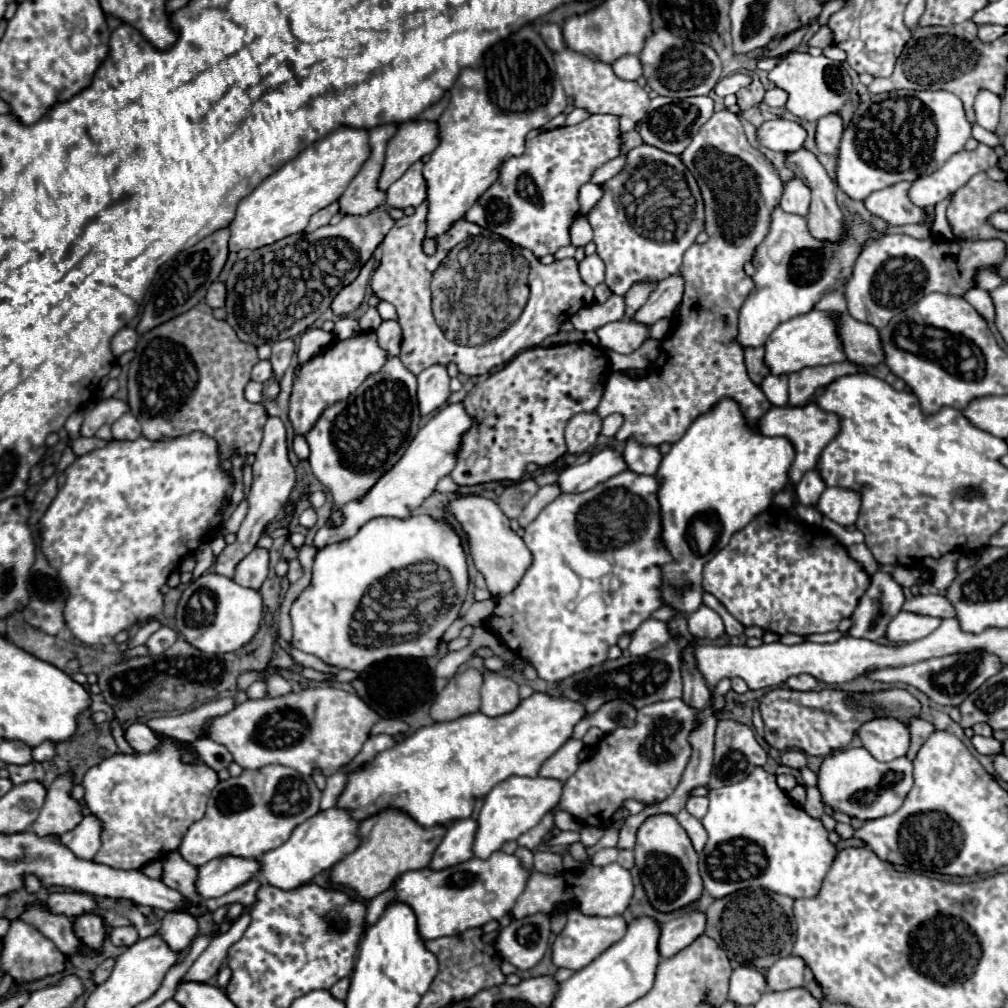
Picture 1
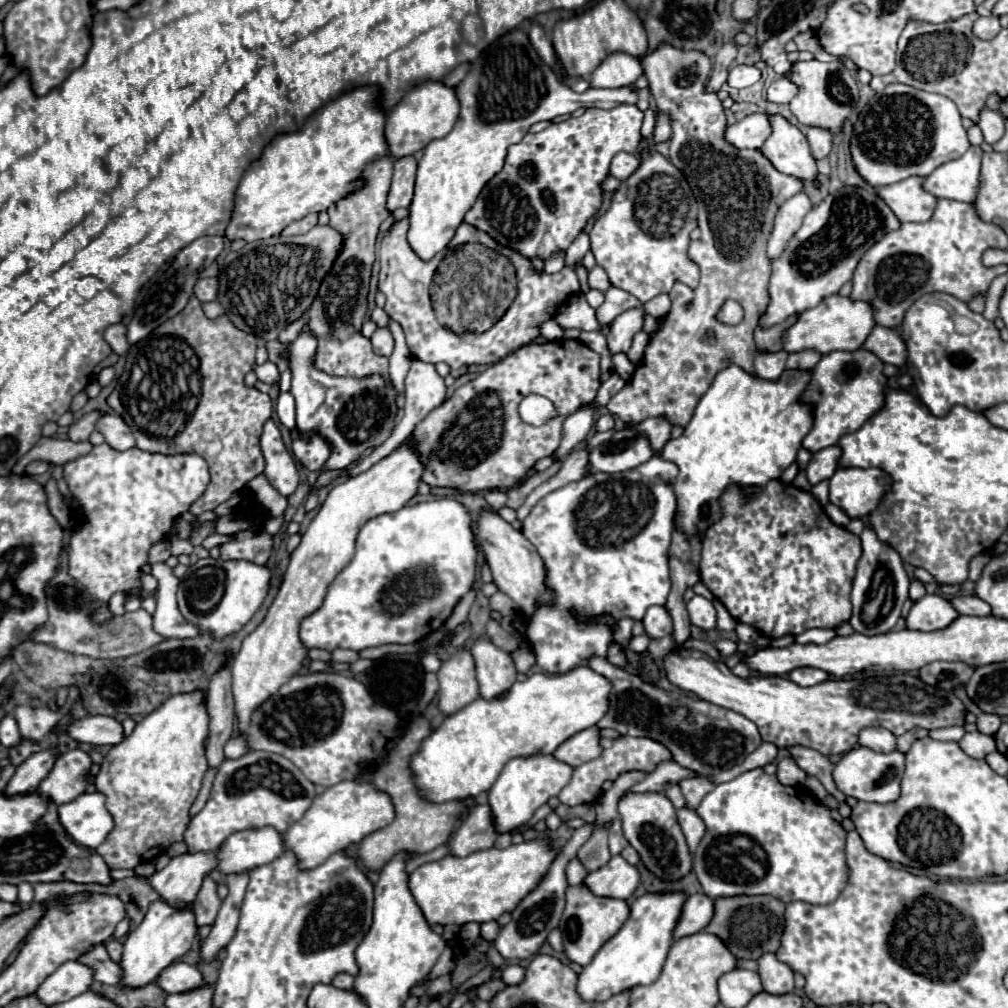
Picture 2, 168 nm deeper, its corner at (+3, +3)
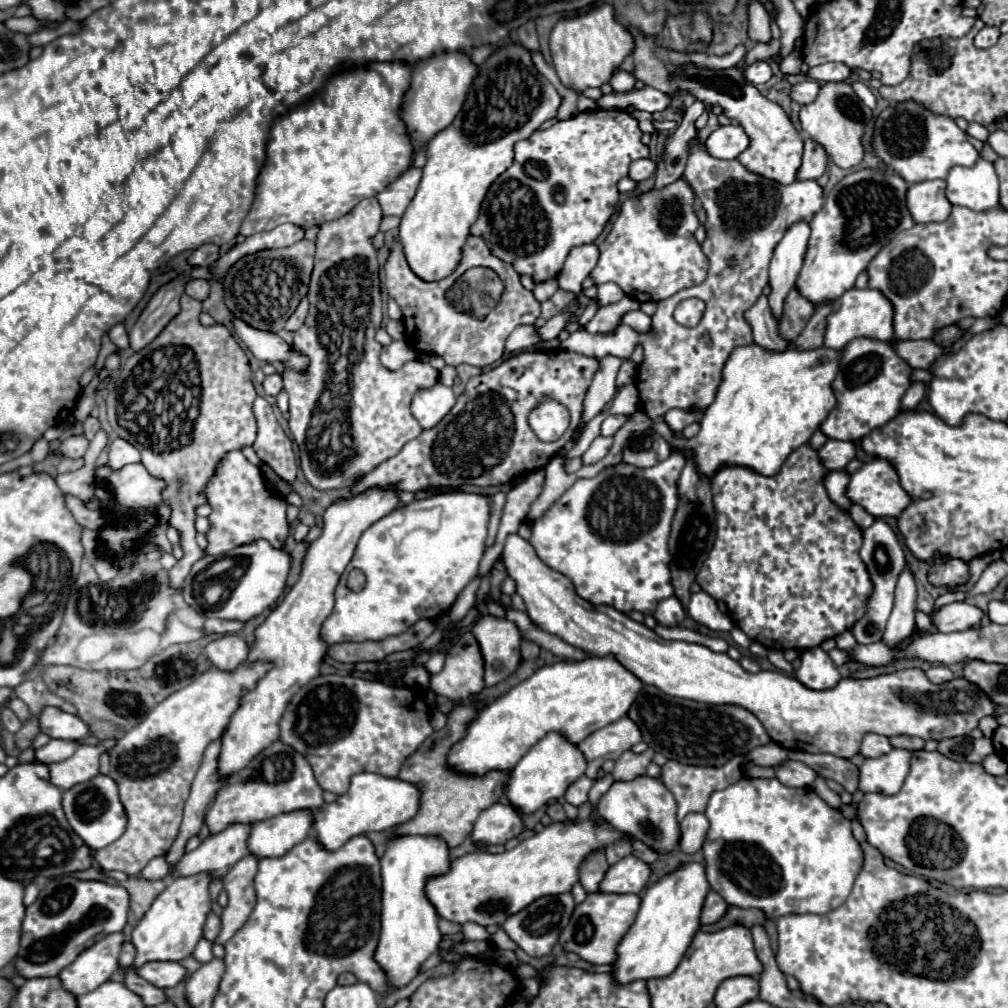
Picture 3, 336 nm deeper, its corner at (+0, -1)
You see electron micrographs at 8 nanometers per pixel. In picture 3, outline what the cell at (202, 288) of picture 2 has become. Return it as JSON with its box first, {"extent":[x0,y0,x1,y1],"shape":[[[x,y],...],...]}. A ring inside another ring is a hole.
{"extent":[186,280,210,300],"shape":[[[190,280],[186,284],[186,294],[196,298],[196,300],[204,300],[208,296],[210,290],[210,282],[208,280]]]}

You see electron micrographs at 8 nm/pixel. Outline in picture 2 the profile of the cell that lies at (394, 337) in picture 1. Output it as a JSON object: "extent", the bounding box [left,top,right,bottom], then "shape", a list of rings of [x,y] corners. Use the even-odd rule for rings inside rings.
{"extent":[371,328,395,356],"shape":[[[377,328],[373,332],[373,336],[371,336],[371,344],[373,344],[373,350],[377,354],[381,354],[381,356],[391,356],[393,346],[395,346],[393,336],[391,336],[391,332],[387,328]]]}

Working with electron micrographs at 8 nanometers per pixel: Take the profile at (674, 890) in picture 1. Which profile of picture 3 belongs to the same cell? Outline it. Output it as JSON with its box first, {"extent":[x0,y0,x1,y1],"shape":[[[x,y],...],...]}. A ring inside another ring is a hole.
{"extent":[596,776,680,852],"shape":[[[636,776],[628,782],[616,780],[610,790],[598,800],[596,810],[616,830],[632,836],[634,840],[642,840],[658,852],[670,852],[678,848],[680,828],[676,820],[676,802],[670,790],[658,778]]]}

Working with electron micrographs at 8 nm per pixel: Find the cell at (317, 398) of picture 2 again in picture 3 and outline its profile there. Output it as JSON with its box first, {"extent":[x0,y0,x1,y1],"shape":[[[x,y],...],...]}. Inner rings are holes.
{"extent":[232,318,308,370],"shape":[[[232,318],[232,326],[236,330],[236,336],[246,344],[246,348],[262,362],[284,362],[284,366],[294,370],[306,370],[308,358],[294,352],[290,344],[286,344],[278,334],[256,330],[242,322],[240,318]]]}

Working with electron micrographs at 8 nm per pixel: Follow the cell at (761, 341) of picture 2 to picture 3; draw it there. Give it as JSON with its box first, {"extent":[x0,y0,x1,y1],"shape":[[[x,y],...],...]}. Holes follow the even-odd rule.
{"extent":[778,288,814,342],"shape":[[[796,288],[790,290],[786,304],[784,304],[784,314],[782,314],[782,322],[778,322],[778,330],[780,336],[786,342],[792,342],[798,338],[800,330],[804,330],[806,322],[810,320],[810,316],[814,314],[814,304],[808,302]]]}

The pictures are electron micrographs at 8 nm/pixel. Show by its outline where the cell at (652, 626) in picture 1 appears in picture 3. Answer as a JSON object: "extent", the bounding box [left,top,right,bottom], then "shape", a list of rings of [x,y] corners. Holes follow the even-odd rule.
{"extent":[654,596,686,626],"shape":[[[672,596],[672,598],[664,598],[664,600],[658,604],[658,608],[656,608],[656,612],[654,612],[654,618],[656,618],[658,624],[676,626],[676,624],[680,624],[680,622],[686,618],[686,610],[684,610],[684,606],[680,604],[680,600],[678,600],[676,596]]]}

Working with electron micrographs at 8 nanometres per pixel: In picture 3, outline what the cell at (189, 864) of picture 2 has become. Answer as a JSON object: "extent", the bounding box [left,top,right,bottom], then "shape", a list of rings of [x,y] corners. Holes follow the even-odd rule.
{"extent":[170,826,252,880],"shape":[[[228,826],[228,830],[220,830],[220,834],[208,834],[196,850],[184,854],[170,878],[212,872],[214,878],[220,880],[230,866],[248,854],[246,840],[250,828],[252,826]]]}

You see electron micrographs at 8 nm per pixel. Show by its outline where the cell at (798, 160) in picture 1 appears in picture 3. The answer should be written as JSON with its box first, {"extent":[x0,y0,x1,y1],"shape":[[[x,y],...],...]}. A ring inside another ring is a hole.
{"extent":[670,64,802,184],"shape":[[[682,64],[670,68],[670,82],[678,90],[692,94],[696,100],[708,106],[720,106],[722,112],[736,120],[750,138],[750,146],[738,154],[738,162],[752,174],[760,174],[762,178],[774,180],[778,184],[792,184],[796,178],[796,170],[802,162],[802,136],[792,126],[788,114],[766,96],[760,94],[756,86],[746,82],[742,68],[726,68],[726,70],[710,70],[698,68],[696,64]]]}

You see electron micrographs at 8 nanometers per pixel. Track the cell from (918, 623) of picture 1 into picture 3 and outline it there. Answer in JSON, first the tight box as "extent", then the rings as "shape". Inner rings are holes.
{"extent":[932,602,984,632],"shape":[[[954,602],[938,612],[932,612],[932,624],[938,632],[960,632],[978,626],[984,618],[984,610],[966,602]]]}

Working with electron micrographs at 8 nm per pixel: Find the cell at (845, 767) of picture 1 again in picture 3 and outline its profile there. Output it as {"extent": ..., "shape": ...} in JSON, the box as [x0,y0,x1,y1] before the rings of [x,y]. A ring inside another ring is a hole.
{"extent":[860,748,910,794],"shape":[[[892,748],[880,758],[866,758],[860,766],[860,790],[878,794],[896,794],[910,770],[910,750]]]}

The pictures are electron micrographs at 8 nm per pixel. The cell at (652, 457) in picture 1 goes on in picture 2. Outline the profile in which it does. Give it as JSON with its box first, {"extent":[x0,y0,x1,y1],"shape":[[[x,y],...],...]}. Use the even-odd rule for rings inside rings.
{"extent":[631,418,671,456],"shape":[[[647,418],[635,426],[631,426],[631,430],[635,432],[643,432],[651,444],[651,450],[655,456],[661,454],[665,442],[671,438],[671,424],[665,418]]]}

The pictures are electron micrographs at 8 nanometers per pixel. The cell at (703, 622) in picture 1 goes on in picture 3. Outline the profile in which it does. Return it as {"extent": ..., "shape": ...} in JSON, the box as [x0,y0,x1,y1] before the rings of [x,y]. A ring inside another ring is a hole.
{"extent":[686,590,734,632],"shape":[[[702,590],[690,596],[690,602],[688,602],[688,608],[686,608],[686,610],[688,610],[688,614],[690,614],[696,622],[708,626],[710,630],[728,632],[728,630],[734,628],[734,624],[732,624],[732,620],[728,618],[728,614],[720,612],[716,600],[714,600],[710,594],[702,592]]]}

